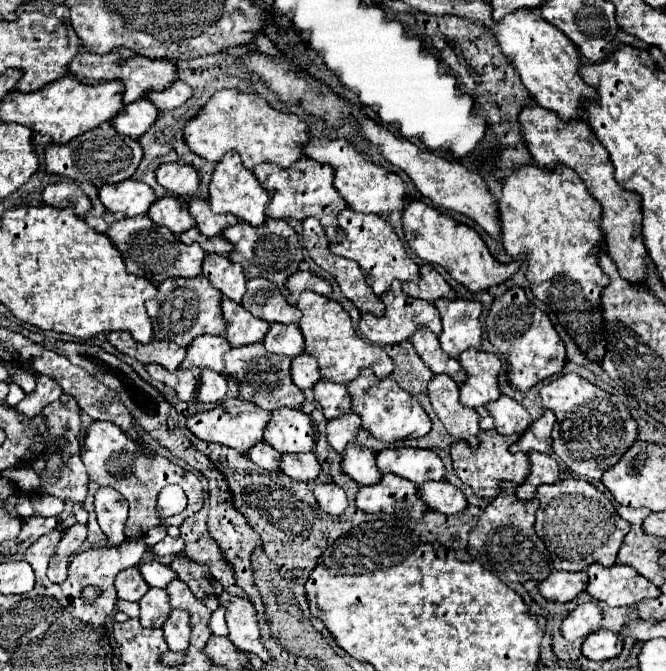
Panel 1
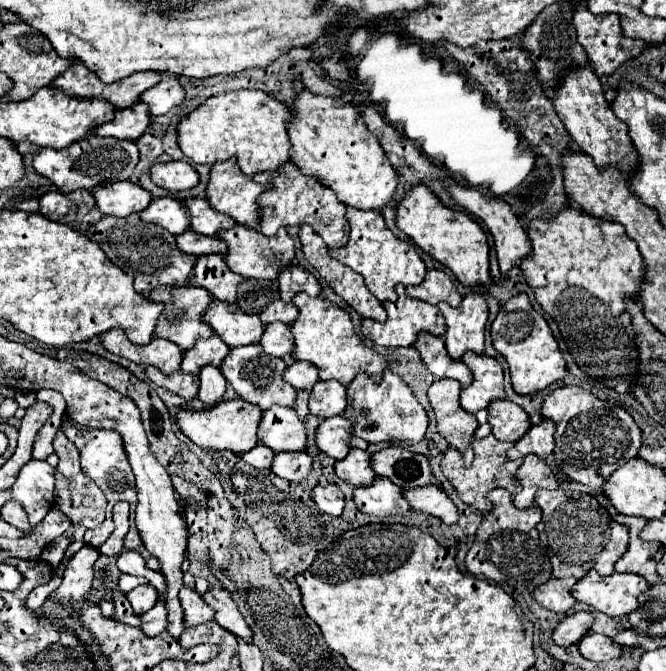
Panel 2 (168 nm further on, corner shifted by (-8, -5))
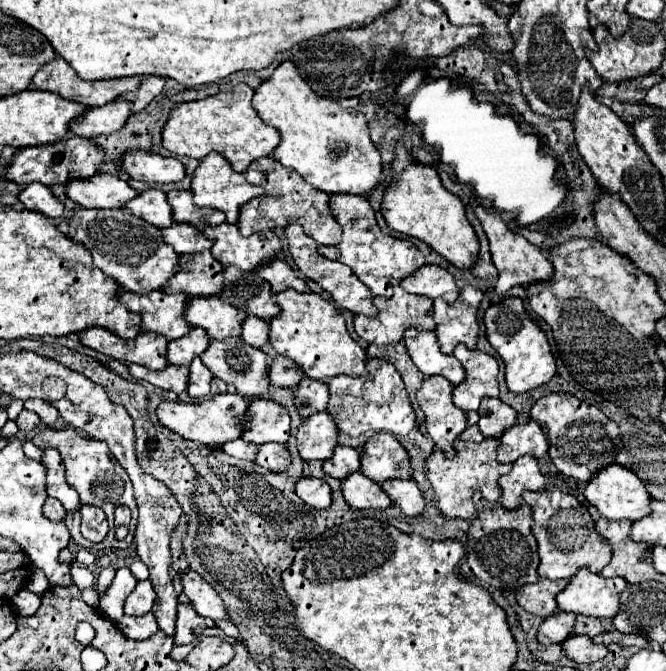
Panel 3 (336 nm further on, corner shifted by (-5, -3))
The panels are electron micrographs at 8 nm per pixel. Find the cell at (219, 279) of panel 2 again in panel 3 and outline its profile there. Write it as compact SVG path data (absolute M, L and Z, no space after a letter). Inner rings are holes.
M201 251L197 255L179 255L181 263L177 265L177 275L161 287L169 293L195 295L219 295L223 289L223 265L213 259L211 251Z

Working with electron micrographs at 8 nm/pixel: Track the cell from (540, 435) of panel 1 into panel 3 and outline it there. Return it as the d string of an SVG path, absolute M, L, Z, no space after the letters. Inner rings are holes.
M527 421L523 425L515 423L507 431L503 431L497 447L499 463L515 463L523 455L541 457L547 453L547 437L543 429L535 421Z

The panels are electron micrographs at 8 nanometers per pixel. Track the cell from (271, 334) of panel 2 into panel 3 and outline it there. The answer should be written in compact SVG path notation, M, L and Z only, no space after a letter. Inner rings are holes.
M247 315L245 323L241 323L241 327L243 327L241 337L245 339L245 343L249 343L253 347L263 347L269 341L267 339L267 335L269 335L269 323L265 319Z

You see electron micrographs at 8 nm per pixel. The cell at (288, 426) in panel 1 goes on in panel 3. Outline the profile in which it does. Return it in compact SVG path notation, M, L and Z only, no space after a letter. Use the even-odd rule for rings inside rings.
M253 399L243 419L243 441L263 443L287 443L289 439L289 415L287 409L271 399Z

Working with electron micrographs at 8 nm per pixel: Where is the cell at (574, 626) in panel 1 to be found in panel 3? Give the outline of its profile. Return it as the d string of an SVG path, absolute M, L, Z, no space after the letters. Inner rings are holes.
M555 613L547 619L543 619L541 627L537 629L537 641L543 645L551 645L551 643L563 643L575 625L575 615L573 613Z

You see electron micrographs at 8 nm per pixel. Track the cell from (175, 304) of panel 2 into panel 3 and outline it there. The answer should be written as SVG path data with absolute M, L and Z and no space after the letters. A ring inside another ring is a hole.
M119 291L119 301L141 315L141 329L165 335L169 341L179 339L191 331L191 325L185 321L183 313L189 297L185 293L163 293L149 291L145 295L137 295L131 291Z

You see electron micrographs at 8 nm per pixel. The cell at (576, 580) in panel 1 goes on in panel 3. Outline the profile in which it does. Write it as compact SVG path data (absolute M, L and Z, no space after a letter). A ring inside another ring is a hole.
M539 579L537 583L525 585L517 591L515 599L517 603L525 609L531 611L537 617L549 617L557 611L555 597L557 593L565 587L565 579L561 581L549 581L549 579Z

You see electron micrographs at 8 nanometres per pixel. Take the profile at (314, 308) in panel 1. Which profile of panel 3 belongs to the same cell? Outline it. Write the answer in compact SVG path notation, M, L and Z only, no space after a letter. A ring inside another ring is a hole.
M293 289L277 293L275 301L281 307L281 313L269 321L269 343L279 355L295 361L303 369L305 377L329 381L341 373L349 377L369 375L365 369L365 351L357 341L351 339L341 311L337 311L329 301L317 293L297 293Z

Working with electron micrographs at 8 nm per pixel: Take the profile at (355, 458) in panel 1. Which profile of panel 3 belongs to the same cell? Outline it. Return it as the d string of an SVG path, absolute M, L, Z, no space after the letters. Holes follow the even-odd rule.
M333 447L331 459L325 461L323 471L325 475L331 475L335 479L345 479L347 475L355 473L361 467L359 461L359 451L353 447Z

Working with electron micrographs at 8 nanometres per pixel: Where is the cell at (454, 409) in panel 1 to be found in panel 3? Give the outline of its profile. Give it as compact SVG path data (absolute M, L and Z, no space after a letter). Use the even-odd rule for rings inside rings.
M441 375L425 379L417 391L417 403L425 413L427 433L439 449L449 449L467 429L467 415L453 405L451 393L453 385Z

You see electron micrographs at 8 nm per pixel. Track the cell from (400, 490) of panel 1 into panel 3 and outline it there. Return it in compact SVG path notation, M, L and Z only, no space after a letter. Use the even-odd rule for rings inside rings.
M355 471L349 479L343 479L341 491L351 509L383 509L391 505L385 491L361 471Z

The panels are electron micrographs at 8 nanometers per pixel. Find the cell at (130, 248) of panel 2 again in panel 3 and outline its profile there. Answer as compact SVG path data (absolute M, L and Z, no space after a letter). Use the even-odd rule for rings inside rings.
M79 209L69 221L69 239L85 245L93 255L95 267L99 267L107 277L115 279L117 285L133 293L149 293L165 285L177 271L179 255L163 241L161 229L133 217L129 211L97 211Z

